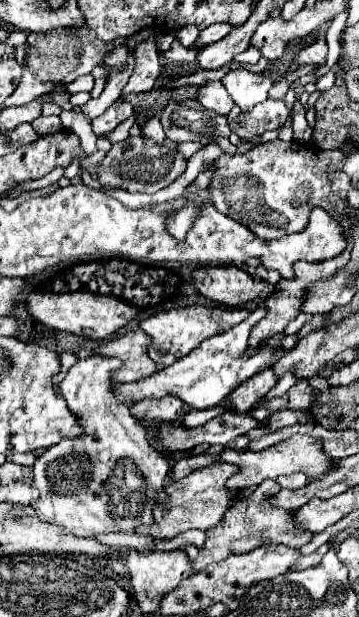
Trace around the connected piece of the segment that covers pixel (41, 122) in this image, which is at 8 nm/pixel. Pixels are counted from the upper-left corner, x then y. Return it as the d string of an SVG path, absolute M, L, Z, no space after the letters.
M38 116L38 118L32 122L32 128L34 128L40 136L46 136L46 134L56 134L56 132L60 132L64 126L62 126L60 116L50 116L50 118Z

